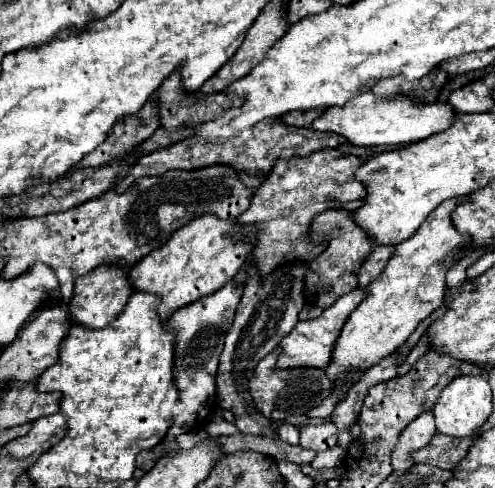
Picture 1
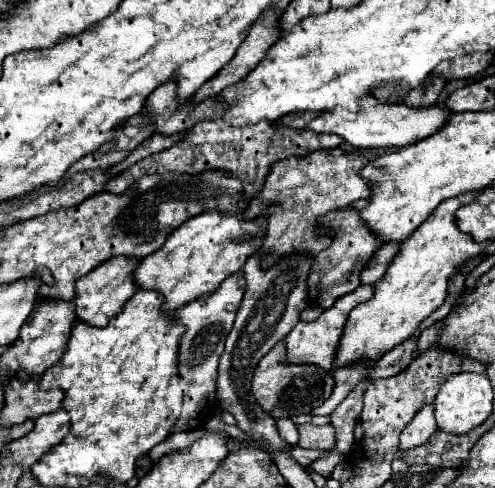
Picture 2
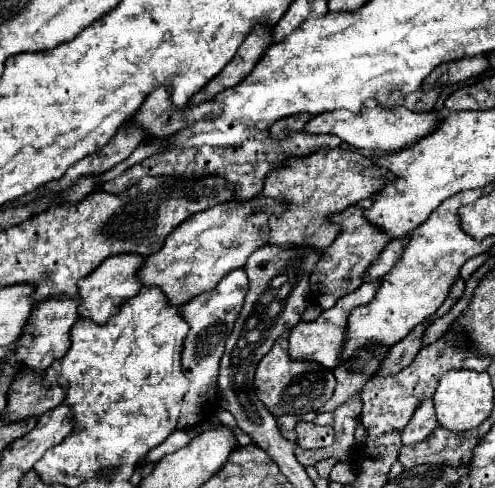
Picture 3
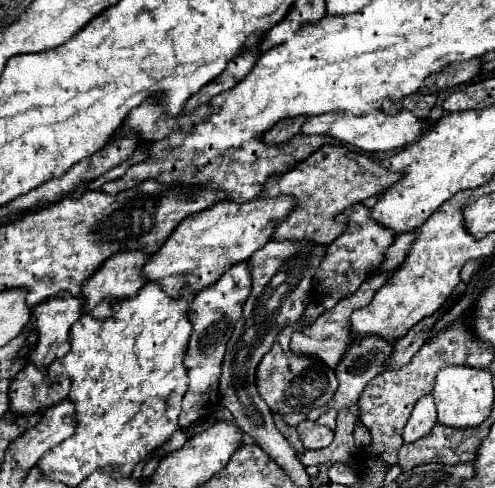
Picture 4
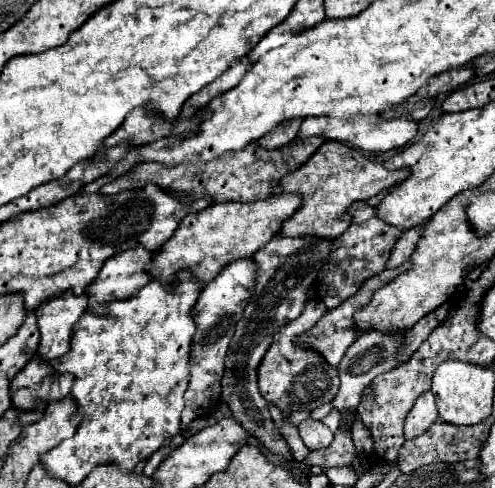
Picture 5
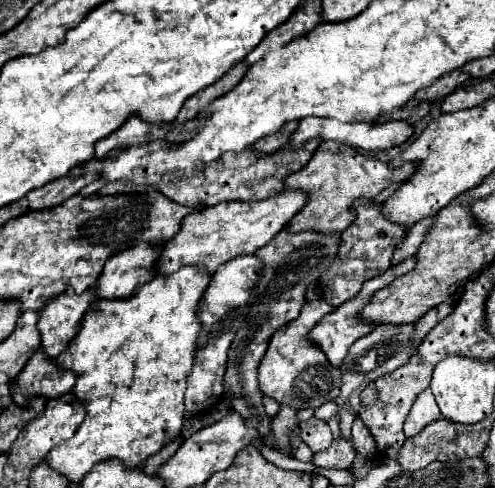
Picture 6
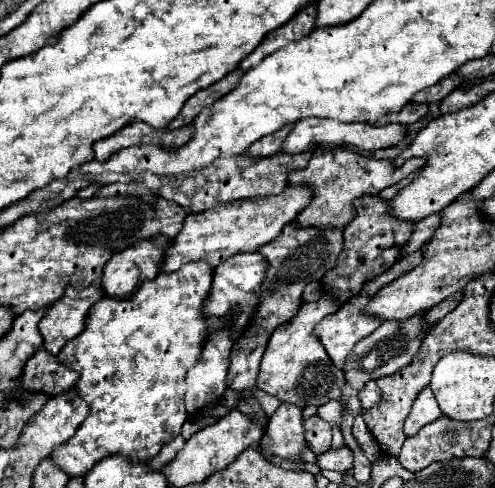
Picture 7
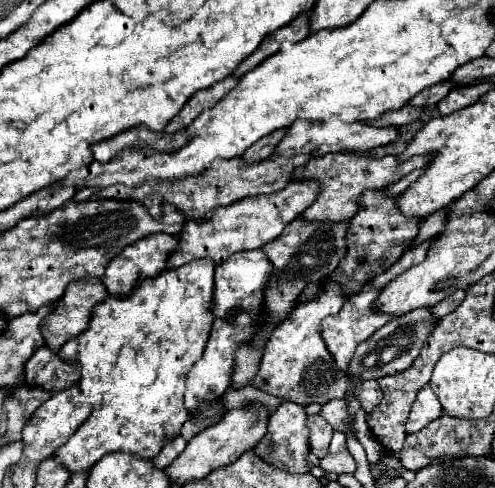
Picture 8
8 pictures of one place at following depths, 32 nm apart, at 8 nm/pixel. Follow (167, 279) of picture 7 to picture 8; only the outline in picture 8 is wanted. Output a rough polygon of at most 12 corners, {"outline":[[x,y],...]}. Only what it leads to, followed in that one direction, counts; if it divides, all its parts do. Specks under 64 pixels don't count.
{"outline":[[214,260],[108,296],[76,338],[92,414],[56,450],[154,458],[188,420]]}

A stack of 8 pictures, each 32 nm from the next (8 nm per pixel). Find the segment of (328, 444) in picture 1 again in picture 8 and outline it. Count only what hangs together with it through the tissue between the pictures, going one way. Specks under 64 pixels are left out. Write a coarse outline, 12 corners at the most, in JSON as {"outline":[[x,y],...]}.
{"outline":[[320,414],[308,416],[312,452],[328,454],[332,426]]}

